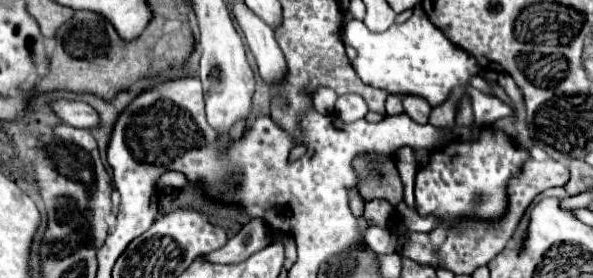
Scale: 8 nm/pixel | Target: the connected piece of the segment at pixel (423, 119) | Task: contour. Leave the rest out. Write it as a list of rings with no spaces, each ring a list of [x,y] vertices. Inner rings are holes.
[[[411,95],[403,97],[403,109],[417,123],[427,123],[429,113],[431,113],[431,105],[427,105],[423,97],[411,97]]]

